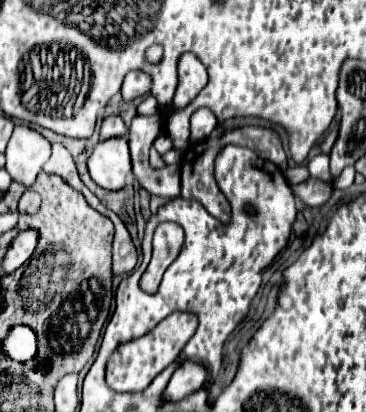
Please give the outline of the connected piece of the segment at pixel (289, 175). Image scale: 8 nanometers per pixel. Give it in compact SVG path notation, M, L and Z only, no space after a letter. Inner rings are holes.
M298 165L298 167L292 167L292 169L286 169L286 179L288 183L302 183L306 177L310 177L308 169L304 165Z

